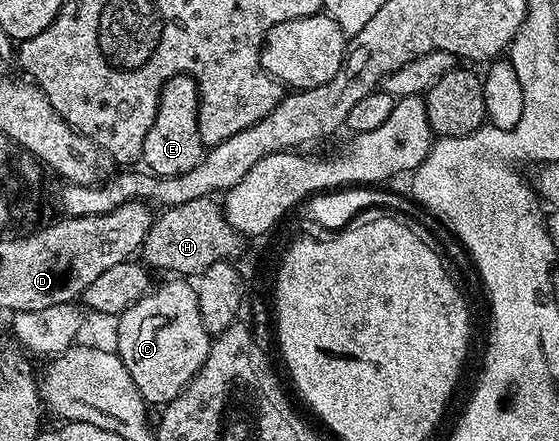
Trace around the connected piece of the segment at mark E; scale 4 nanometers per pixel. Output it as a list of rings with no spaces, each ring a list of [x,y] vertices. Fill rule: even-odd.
[[[176,75],[163,85],[155,121],[151,121],[151,129],[147,129],[141,150],[141,159],[146,163],[144,166],[152,174],[158,177],[182,175],[195,169],[195,165],[204,159],[207,147],[202,143],[199,133],[197,100],[197,82],[190,75]]]

